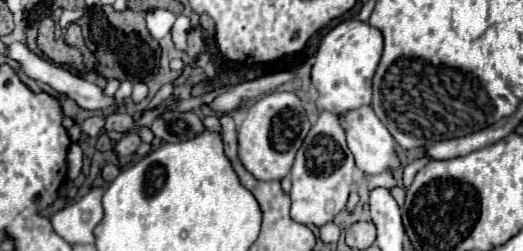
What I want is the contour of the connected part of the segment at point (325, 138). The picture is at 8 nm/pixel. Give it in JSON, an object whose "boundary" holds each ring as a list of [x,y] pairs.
{"boundary":[[[322,111],[316,125],[306,135],[296,161],[292,165],[292,191],[290,191],[290,217],[296,223],[304,225],[324,225],[332,221],[348,201],[348,193],[354,181],[354,157],[346,145],[346,135],[342,125],[338,123],[338,117],[334,117],[328,111]]]}

